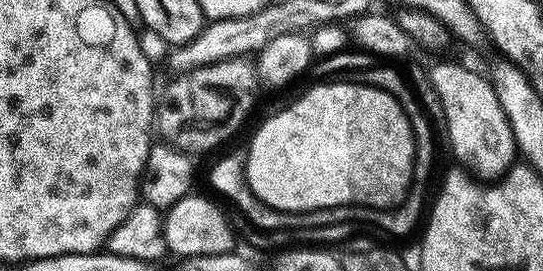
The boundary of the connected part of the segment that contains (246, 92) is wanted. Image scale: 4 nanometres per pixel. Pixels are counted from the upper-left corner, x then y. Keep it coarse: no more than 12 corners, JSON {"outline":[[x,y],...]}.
{"outline":[[247,57],[174,76],[157,133],[188,155],[243,125],[261,78]]}

